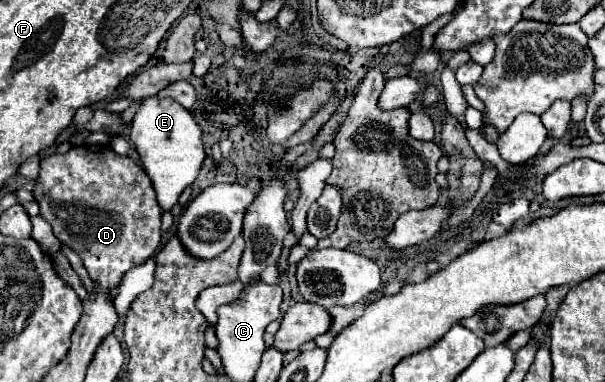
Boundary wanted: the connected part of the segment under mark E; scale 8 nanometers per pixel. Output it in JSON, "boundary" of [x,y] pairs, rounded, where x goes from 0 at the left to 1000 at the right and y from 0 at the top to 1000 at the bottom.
{"boundary":[[[261,254],[235,259],[235,275],[215,322],[215,364],[225,380],[225,395],[231,401],[235,432],[245,463],[251,469],[261,531],[271,552],[291,537],[298,505],[314,479],[321,479],[321,469],[331,453],[337,421],[331,353],[334,343],[324,327],[317,296],[298,280],[298,270],[284,259],[261,259]]]}

